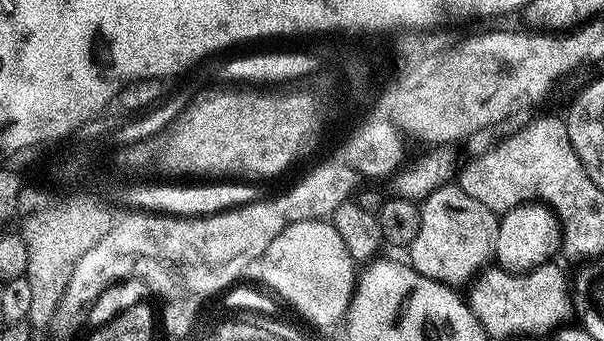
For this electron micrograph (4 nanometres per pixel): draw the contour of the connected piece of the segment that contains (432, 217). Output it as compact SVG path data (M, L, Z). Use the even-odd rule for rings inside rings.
M458 184L443 185L422 202L421 231L409 246L409 264L421 275L443 285L466 286L474 282L484 266L494 258L498 226L499 217L489 211L489 207L465 195Z

